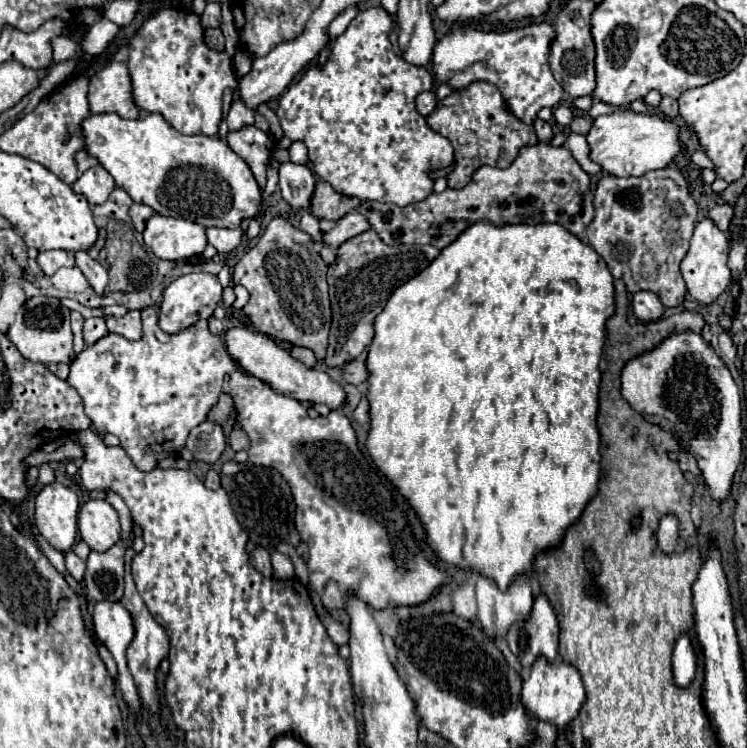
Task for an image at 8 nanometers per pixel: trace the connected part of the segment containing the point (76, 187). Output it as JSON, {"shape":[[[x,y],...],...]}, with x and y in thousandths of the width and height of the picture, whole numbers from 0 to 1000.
{"shape":[[[131,219],[126,225],[118,225],[99,246],[96,254],[102,259],[112,259],[120,275],[131,275],[139,273],[147,262],[147,257],[153,254],[153,241],[150,235]]]}

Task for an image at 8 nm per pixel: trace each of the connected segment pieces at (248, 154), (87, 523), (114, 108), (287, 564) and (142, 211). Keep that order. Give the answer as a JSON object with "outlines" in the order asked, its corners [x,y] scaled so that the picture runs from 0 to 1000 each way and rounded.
{"outlines":[[[[327,168],[316,176],[305,176],[305,195],[335,222],[348,254],[356,249],[356,225],[369,190],[361,179],[343,168]]],[[[120,668],[107,679],[104,709],[110,722],[129,738],[142,738],[161,722],[158,687],[142,668]]],[[[145,80],[120,102],[118,139],[123,152],[153,150],[163,158],[185,155],[185,144],[177,134],[174,99],[166,83]]],[[[372,735],[364,738],[364,757],[367,757],[367,773],[391,773],[394,770],[391,749]]],[[[177,273],[177,278],[174,278],[174,291],[177,291],[177,299],[179,299],[182,310],[190,310],[190,307],[193,307],[193,299],[195,299],[195,294],[198,294],[203,286],[206,286],[203,278],[198,278],[198,275],[193,275],[193,273]]]]}

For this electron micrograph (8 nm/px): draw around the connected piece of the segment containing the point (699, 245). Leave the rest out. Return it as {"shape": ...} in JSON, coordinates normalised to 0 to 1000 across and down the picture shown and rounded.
{"shape":[[[942,291],[932,299],[926,321],[924,321],[924,334],[918,337],[910,361],[921,385],[921,393],[937,406],[950,406],[956,404],[964,393],[969,393],[975,377],[977,377],[977,361],[972,356],[975,348],[975,318],[972,313],[956,299],[956,294]]]}

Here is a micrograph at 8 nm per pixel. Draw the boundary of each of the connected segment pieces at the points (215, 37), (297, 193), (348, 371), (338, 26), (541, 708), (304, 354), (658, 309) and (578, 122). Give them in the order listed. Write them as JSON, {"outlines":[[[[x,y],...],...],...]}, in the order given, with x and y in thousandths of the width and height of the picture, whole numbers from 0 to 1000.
{"outlines":[[[[278,37],[276,45],[273,45],[273,51],[276,51],[276,59],[278,59],[281,64],[295,67],[295,70],[300,67],[300,45],[297,45],[295,37]]],[[[383,217],[375,222],[375,243],[372,243],[380,267],[391,278],[412,278],[412,267],[420,257],[423,238],[410,219]]],[[[471,481],[458,492],[458,503],[466,513],[485,513],[487,508],[493,508],[493,495],[490,495],[490,484],[485,481]]],[[[466,11],[466,16],[461,16],[461,21],[452,21],[444,32],[442,32],[442,37],[439,37],[439,45],[444,48],[444,56],[466,37],[466,32],[474,27],[474,21],[479,19],[479,11]]],[[[723,877],[712,888],[710,901],[699,917],[699,939],[707,947],[707,955],[712,955],[720,963],[731,963],[731,965],[742,968],[750,979],[763,963],[771,960],[782,933],[784,933],[784,928],[782,928],[782,914],[779,914],[776,898],[766,888],[760,888],[750,880],[742,885],[734,885],[728,877]]],[[[394,463],[391,465],[391,476],[396,479],[396,481],[402,481],[407,489],[412,489],[412,492],[418,492],[418,489],[423,489],[423,476],[420,476],[420,471],[415,468],[415,465],[399,465],[399,463]]],[[[851,390],[846,398],[846,414],[859,430],[884,428],[889,420],[889,409],[876,390]]],[[[774,155],[774,158],[768,158],[763,163],[763,174],[771,176],[771,179],[782,179],[784,182],[790,176],[790,171],[793,171],[793,160],[787,155]]]]}

